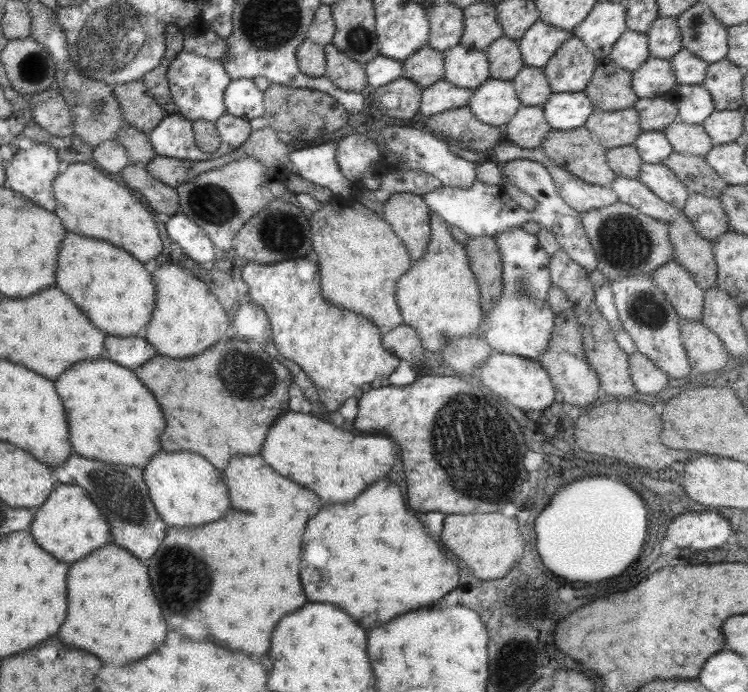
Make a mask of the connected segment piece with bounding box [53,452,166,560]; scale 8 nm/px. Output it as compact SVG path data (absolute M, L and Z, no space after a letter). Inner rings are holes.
M71 452L71 456L67 456L63 464L57 464L53 472L57 476L57 482L77 486L87 493L89 500L106 518L112 544L125 549L137 560L151 558L166 535L166 524L150 501L141 468L91 460Z

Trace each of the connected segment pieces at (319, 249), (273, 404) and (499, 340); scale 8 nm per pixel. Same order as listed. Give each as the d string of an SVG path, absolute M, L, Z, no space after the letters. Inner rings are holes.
M332 198L319 210L308 215L311 252L317 254L321 272L321 296L337 308L345 308L369 318L381 334L402 324L395 304L395 283L413 263L407 249L389 225L359 203L339 204Z
M229 340L227 346L223 342L213 344L205 352L191 358L183 357L183 360L173 360L157 353L137 370L137 378L151 390L165 416L167 426L161 434L161 448L165 452L189 450L197 453L217 470L223 470L231 456L259 454L267 428L287 410L287 386L291 384L291 374L283 364L275 362L265 352L247 350L245 342L233 340Z
M521 226L495 234L493 241L502 260L503 290L495 305L482 317L479 326L485 330L482 339L493 352L536 360L547 349L555 322L555 316L546 304L546 294L552 286L548 269L550 258L538 246L536 235L523 231Z

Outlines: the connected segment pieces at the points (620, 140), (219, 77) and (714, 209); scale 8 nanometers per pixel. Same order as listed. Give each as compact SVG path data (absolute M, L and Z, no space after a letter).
M634 107L613 112L593 110L583 127L604 149L610 149L632 145L642 131L638 122Z
M179 52L168 64L166 77L171 100L177 108L177 113L185 120L191 123L194 120L207 120L207 122L214 123L224 115L223 90L231 82L231 79L220 61L198 56L191 52Z
M690 192L680 211L701 238L713 241L730 230L727 215L723 212L718 197L706 197Z

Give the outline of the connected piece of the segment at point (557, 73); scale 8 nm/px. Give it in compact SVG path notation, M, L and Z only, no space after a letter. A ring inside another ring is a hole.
M570 34L543 67L551 92L581 92L591 80L596 59L583 42Z

